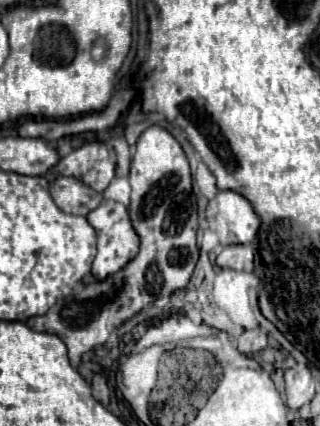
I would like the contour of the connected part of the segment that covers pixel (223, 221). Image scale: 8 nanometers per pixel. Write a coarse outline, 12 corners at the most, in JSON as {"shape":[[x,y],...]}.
{"shape":[[234,190],[208,202],[206,220],[222,246],[250,244],[262,226]]}

